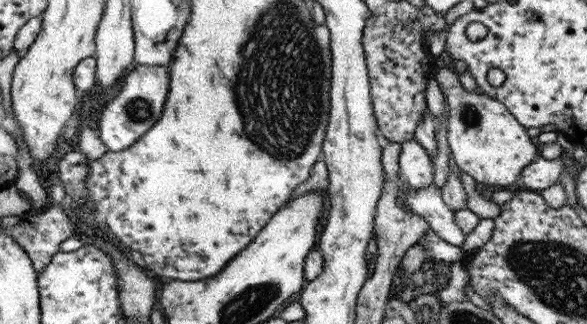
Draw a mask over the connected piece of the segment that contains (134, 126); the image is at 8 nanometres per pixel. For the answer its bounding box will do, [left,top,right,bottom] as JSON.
[96,65,169,152]

